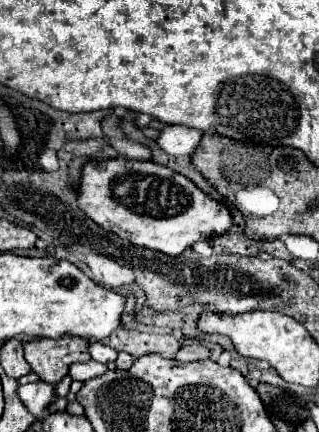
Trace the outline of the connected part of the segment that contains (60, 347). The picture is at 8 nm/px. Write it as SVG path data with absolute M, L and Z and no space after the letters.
M62 336L62 340L34 340L24 344L24 354L32 372L48 384L58 384L70 364L88 362L88 342L78 336Z

